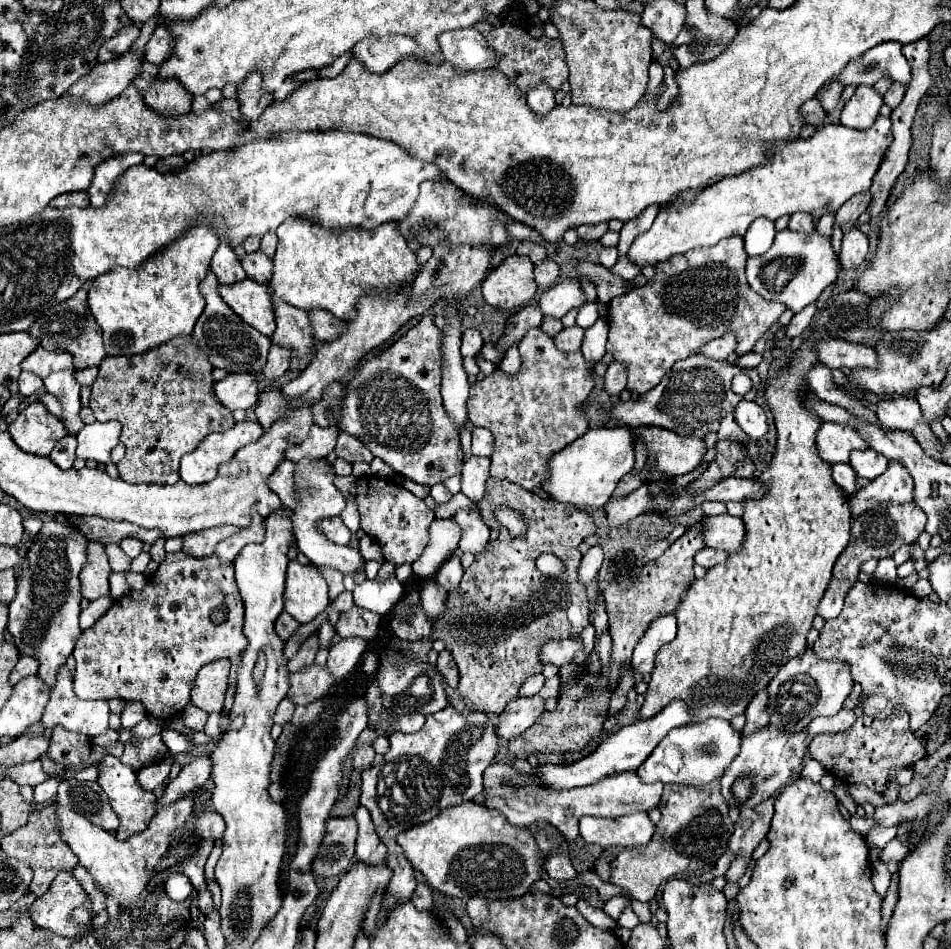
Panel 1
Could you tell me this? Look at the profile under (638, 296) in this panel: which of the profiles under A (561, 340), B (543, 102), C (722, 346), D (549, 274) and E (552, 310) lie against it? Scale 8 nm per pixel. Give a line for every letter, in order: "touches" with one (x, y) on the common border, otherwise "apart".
A: apart
B: apart
C: touches (721, 336)
D: apart
E: apart

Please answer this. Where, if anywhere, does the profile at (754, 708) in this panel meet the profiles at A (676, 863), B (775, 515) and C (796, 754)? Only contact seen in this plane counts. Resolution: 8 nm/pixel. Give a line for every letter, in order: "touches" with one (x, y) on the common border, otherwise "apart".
A: apart
B: touches (753, 698)
C: touches (755, 731)

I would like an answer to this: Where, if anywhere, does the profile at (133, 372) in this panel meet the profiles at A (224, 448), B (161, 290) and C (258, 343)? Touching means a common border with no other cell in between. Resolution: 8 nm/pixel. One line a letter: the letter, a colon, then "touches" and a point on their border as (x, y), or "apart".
A: touches (197, 446)
B: touches (149, 349)
C: touches (201, 350)

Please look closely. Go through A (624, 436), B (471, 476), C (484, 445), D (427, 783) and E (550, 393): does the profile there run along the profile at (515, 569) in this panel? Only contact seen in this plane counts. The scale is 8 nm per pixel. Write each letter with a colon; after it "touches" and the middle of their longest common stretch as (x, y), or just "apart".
A: touches (559, 501)
B: touches (484, 491)
C: apart
D: touches (482, 711)
E: touches (512, 482)

